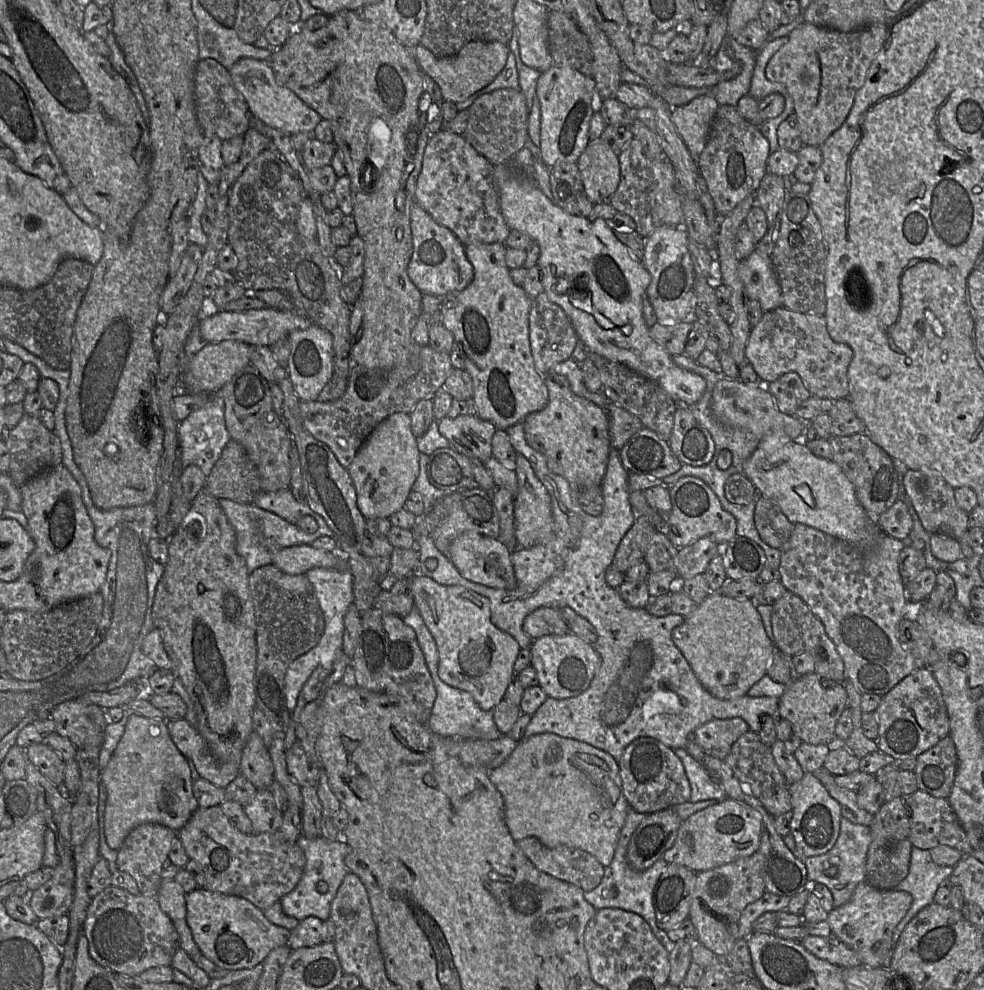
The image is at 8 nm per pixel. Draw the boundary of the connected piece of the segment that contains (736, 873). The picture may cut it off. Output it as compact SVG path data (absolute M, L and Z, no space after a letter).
M757 851L728 864L696 873L688 919L697 930L697 942L717 956L728 954L738 940L738 923L742 911L766 892L763 879L763 857Z

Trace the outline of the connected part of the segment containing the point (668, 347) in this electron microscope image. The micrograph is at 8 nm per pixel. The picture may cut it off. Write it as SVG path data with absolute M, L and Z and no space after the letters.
M680 321L674 324L656 322L650 329L650 336L660 344L671 356L684 353L692 324Z

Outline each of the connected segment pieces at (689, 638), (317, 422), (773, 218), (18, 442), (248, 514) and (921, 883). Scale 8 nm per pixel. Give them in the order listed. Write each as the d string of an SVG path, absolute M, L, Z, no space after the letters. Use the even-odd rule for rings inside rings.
M710 593L672 630L672 641L681 651L700 683L715 697L734 699L766 675L775 645L768 637L753 599L734 599Z
M412 343L409 347L409 353L398 359L391 368L367 368L353 364L346 392L341 398L327 402L300 402L299 411L303 427L314 438L325 443L333 451L339 463L344 468L348 468L366 438L379 423L397 412L410 414L415 405L422 399L432 400L436 391L443 387L453 369L449 353L438 352L430 346L421 346L417 343Z
M767 173L755 191L756 205L766 214L767 232L756 243L755 250L759 254L769 256L779 236L781 208L784 203L787 189L785 177Z
M37 391L28 392L22 402L24 413L18 425L7 431L4 436L10 453L9 475L18 488L46 469L62 464L63 450L57 435L47 429L40 420L40 411L43 408L41 396Z
M219 499L218 502L235 531L236 551L244 559L249 573L261 566L272 564L273 556L279 549L300 544L311 545L321 536L333 537L333 532L324 519L316 513L314 519L319 528L314 533L306 533L296 524L291 524L272 512L260 509L255 504L242 504L228 499Z
M914 847L911 849L909 873L898 884L895 890L905 891L912 895L911 907L894 929L889 952L883 967L891 965L897 942L906 925L924 907L934 903L934 896L940 885L946 884L953 873L951 866L939 866L933 862L929 850Z

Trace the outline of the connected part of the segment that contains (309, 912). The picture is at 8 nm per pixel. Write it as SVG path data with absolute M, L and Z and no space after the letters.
M303 834L299 836L296 843L303 850L305 866L301 878L294 889L280 899L282 911L298 921L308 916L315 916L322 921L328 920L331 902L336 896L345 875L348 873L344 859L349 853L349 845L343 838L330 841L323 837L310 839Z

